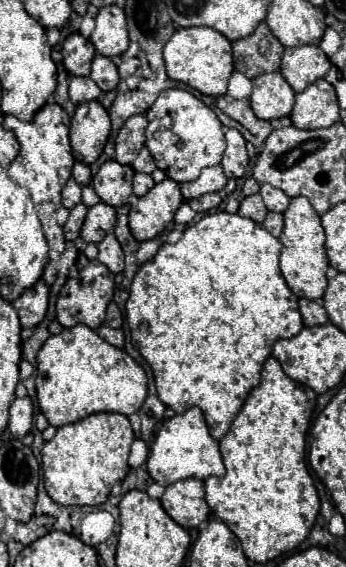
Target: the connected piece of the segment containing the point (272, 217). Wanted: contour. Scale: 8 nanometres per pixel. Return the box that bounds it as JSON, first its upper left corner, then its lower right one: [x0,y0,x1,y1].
[262,212,284,238]

